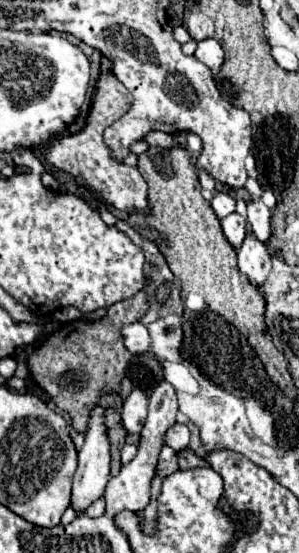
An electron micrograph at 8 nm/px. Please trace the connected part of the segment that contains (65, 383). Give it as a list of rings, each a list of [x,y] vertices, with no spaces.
[[[139,292],[135,294],[133,298],[127,298],[123,302],[117,302],[109,308],[107,316],[101,318],[99,322],[85,322],[85,328],[77,328],[73,330],[71,334],[53,334],[41,348],[37,348],[27,364],[29,364],[29,370],[35,378],[35,382],[51,396],[51,400],[63,408],[65,412],[69,412],[69,416],[73,418],[73,426],[77,428],[77,432],[85,432],[87,430],[87,420],[89,420],[89,412],[91,412],[91,406],[95,406],[95,402],[99,400],[99,394],[101,392],[119,392],[119,382],[121,378],[125,376],[125,368],[127,368],[127,362],[131,358],[131,352],[123,346],[123,338],[121,338],[121,326],[123,324],[131,324],[131,322],[137,322],[147,310],[147,294],[145,292]]]

